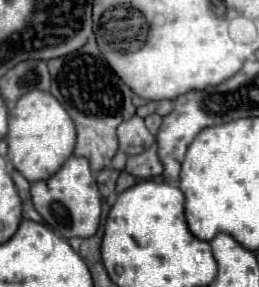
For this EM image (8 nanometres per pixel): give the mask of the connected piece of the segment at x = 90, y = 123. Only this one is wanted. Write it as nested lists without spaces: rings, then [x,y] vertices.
[[[94,40],[86,42],[86,46],[74,54],[50,60],[48,68],[52,74],[50,94],[64,106],[78,130],[74,156],[86,158],[94,172],[108,168],[118,150],[116,128],[120,122],[136,114],[136,108],[132,104],[132,90],[114,74]]]

